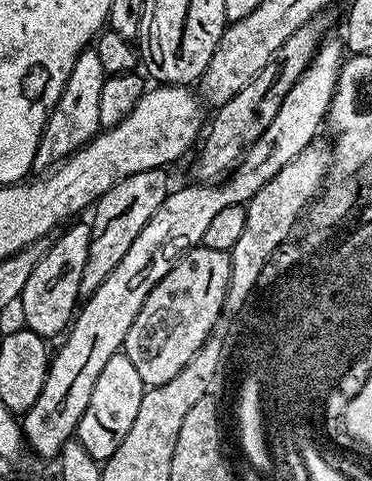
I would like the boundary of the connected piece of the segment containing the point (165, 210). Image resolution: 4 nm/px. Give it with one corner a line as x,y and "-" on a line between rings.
325,37
319,48
316,49
316,54
310,60
310,64
302,72
302,76
298,76
294,88
290,88
290,92
286,92
286,100
282,100
282,108
278,108
278,116
274,116
274,120
270,120
270,128
266,128
266,132
262,132
262,136
258,136
256,143
245,152
229,177
223,179
219,184
191,184
192,186
184,186
181,190
173,189
164,197
158,212
154,212
154,216
150,216
150,220
146,220
146,228
142,228
142,232
138,232
134,244
130,244
126,256
122,256
122,264
118,264
118,268
114,268
114,272
110,272
110,276
106,276
106,280
102,280
102,284
93,294
87,295
83,299
82,305
63,339
65,342
61,344
60,351
57,354
55,351
51,355
46,384
42,388
42,393
38,395
38,400
34,400
34,408
30,408
22,416
24,441
29,451
33,450
40,458
55,459
61,448
73,441
78,428
78,420
82,420
82,412
86,412
86,404
90,404
90,392
94,392
94,384
98,384
98,375
102,373
102,368
106,368
106,360
110,360
110,356
121,353
126,340
126,332
130,332
130,324
134,324
134,316
138,316
138,308
142,308
142,304
146,300
146,296
150,296
154,284
158,284
158,280
162,280
162,276
166,276
166,272
170,272
170,268
174,268
174,264
182,255
188,253
192,247
203,243
206,228
222,208
230,208
231,205
244,206
258,192
258,188
262,188
262,184
274,180
274,176
278,176
278,172
282,172
282,168
286,168
286,164
290,164
290,160
294,160
294,156
298,156
298,152
302,152
310,143
317,141
319,134
316,133
319,132
320,126
322,130
325,125
328,117
328,104
336,91
338,72
345,57
346,47
343,41
339,37

